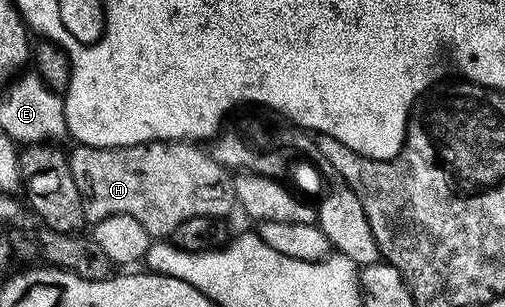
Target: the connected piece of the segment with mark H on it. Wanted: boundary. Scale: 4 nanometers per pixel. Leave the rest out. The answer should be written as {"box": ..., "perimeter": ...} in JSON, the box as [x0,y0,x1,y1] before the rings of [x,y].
{"box":[69,141,236,239],"perimeter":[[[149,141],[146,145],[122,145],[121,147],[93,147],[92,145],[76,144],[74,148],[75,150],[70,150],[69,160],[73,179],[83,197],[83,215],[88,222],[94,223],[109,215],[133,215],[133,219],[137,219],[137,223],[141,223],[141,227],[145,227],[145,231],[149,231],[151,238],[167,239],[170,238],[172,231],[181,227],[181,223],[185,223],[185,219],[193,219],[197,215],[226,218],[227,212],[231,208],[233,210],[236,208],[235,183],[232,174],[225,167],[221,167],[221,163],[214,161],[206,148],[200,147],[198,144],[186,141]]]}

